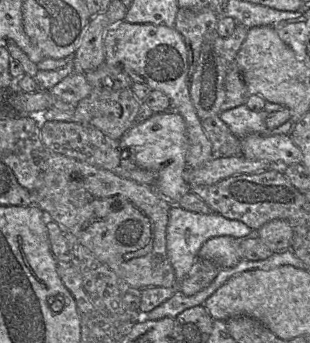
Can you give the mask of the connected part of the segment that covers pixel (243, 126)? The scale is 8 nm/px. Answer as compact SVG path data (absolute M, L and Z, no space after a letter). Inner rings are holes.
M242 104L226 110L218 116L239 139L244 138L249 134L290 134L294 125L292 121L289 120L274 129L269 129L265 123L267 115L268 113L264 109L261 111L252 111L246 104Z

